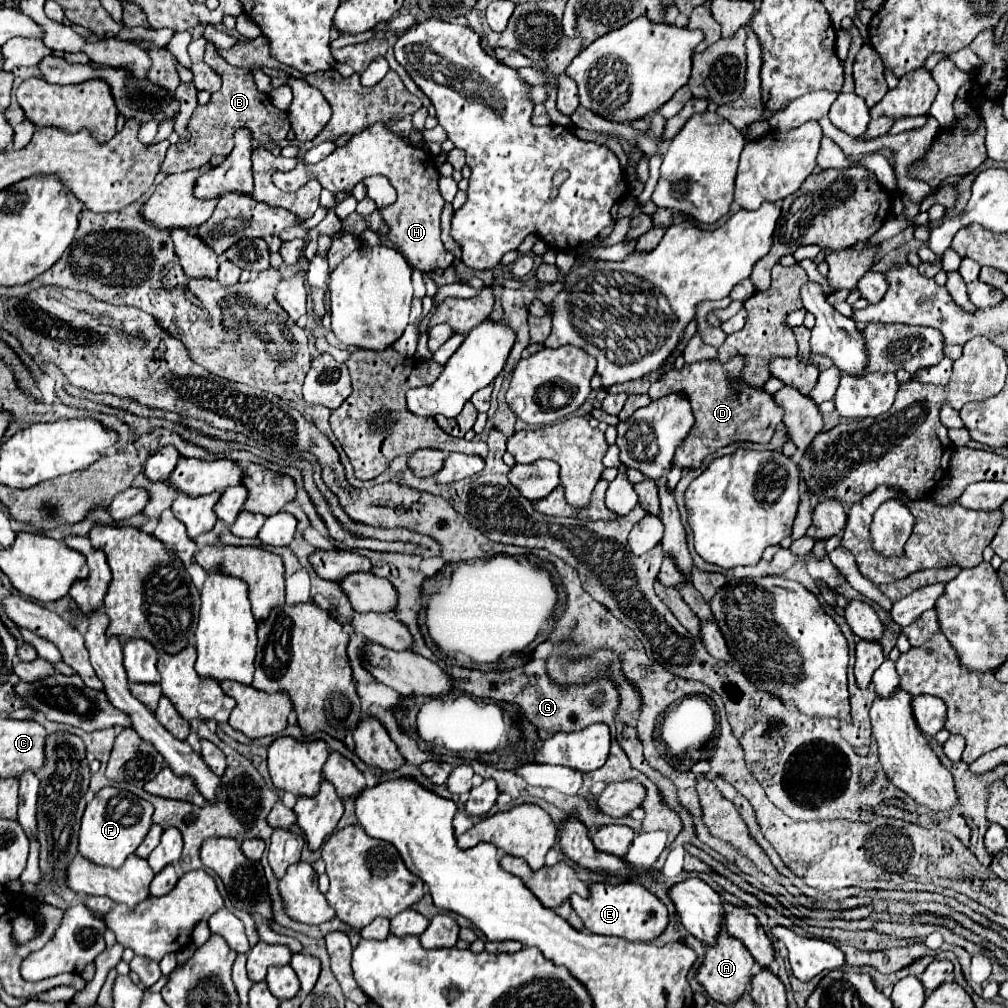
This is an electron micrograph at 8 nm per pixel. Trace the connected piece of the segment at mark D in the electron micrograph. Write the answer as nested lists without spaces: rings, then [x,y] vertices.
[[[734,357],[730,365],[720,365],[720,361],[700,361],[694,365],[684,365],[682,371],[672,369],[662,375],[650,389],[650,399],[660,399],[670,393],[684,393],[692,405],[692,413],[696,417],[694,429],[690,437],[680,445],[676,453],[676,465],[684,469],[698,469],[702,461],[720,447],[740,441],[752,443],[768,443],[782,423],[782,409],[774,405],[774,399],[764,389],[744,389],[742,393],[734,393],[730,389],[730,377],[742,369],[742,357]]]

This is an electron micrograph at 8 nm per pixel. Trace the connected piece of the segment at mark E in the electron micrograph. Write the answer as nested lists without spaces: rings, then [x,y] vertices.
[[[594,883],[590,885],[590,897],[582,899],[578,895],[570,897],[570,903],[578,917],[584,921],[586,931],[596,935],[612,935],[626,941],[638,941],[648,943],[664,933],[668,925],[668,911],[666,905],[652,895],[648,889],[644,889],[640,883]]]

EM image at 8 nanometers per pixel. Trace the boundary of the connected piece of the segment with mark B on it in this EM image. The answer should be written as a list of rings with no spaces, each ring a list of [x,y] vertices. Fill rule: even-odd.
[[[212,43],[206,45],[204,63],[208,63],[216,73],[222,73],[222,89],[212,95],[208,105],[196,107],[196,111],[190,119],[190,125],[188,125],[190,143],[176,143],[168,149],[166,159],[160,167],[160,171],[164,171],[164,173],[198,169],[198,167],[210,163],[210,159],[214,155],[226,157],[234,149],[234,133],[242,127],[248,129],[252,139],[256,139],[262,147],[278,145],[290,131],[290,121],[288,121],[286,111],[276,109],[272,105],[270,97],[258,91],[252,73],[226,65],[226,61],[222,61],[222,57],[218,57],[218,53],[214,51]]]

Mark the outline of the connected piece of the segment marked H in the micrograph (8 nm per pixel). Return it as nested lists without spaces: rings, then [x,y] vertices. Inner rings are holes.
[[[384,123],[372,125],[364,129],[364,133],[354,135],[350,145],[336,149],[318,165],[302,165],[298,163],[290,171],[278,171],[272,175],[272,183],[282,191],[298,191],[310,179],[318,179],[320,185],[332,193],[350,191],[358,181],[384,175],[390,185],[396,189],[396,201],[384,209],[380,209],[384,221],[390,225],[390,237],[386,237],[392,245],[396,245],[408,263],[418,271],[434,271],[448,269],[454,261],[454,255],[444,249],[440,241],[440,213],[444,207],[444,199],[438,191],[438,167],[434,157],[422,149],[406,143],[402,137],[394,135],[392,129]]]

